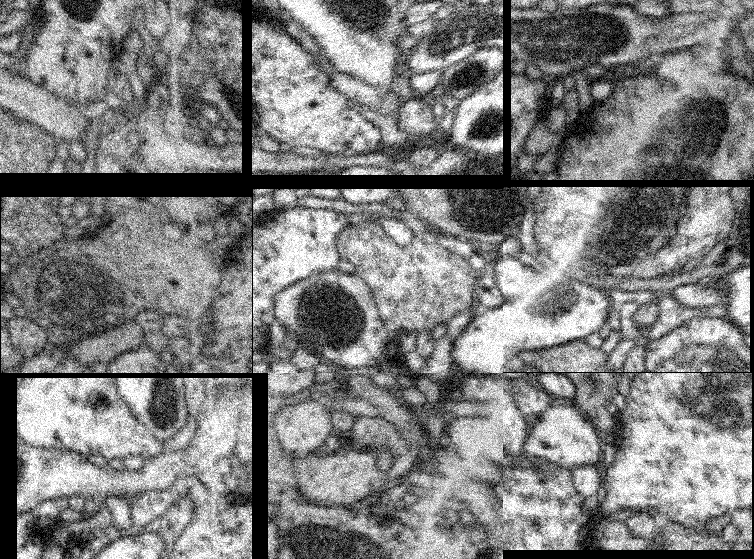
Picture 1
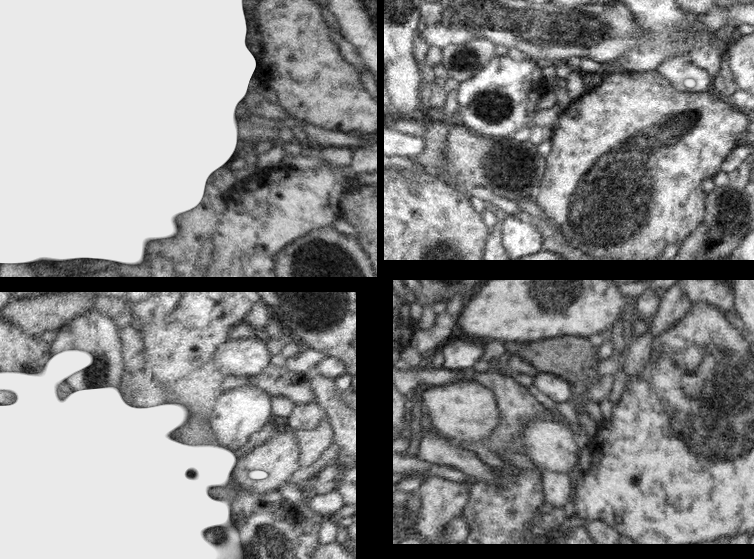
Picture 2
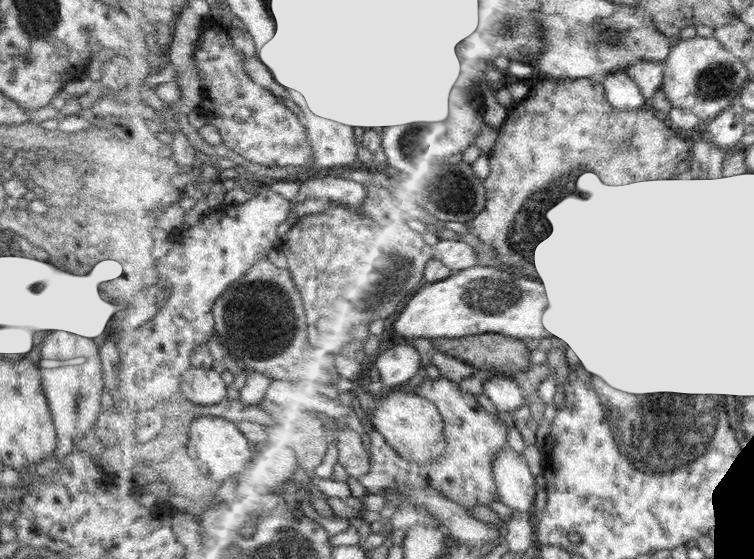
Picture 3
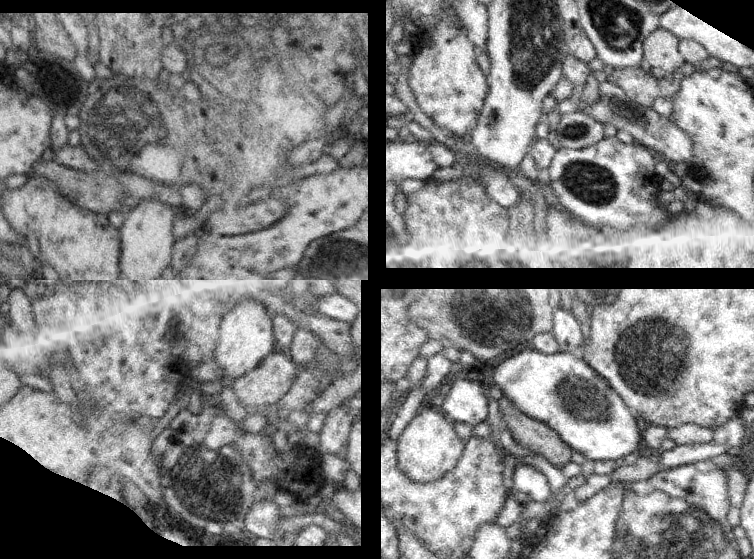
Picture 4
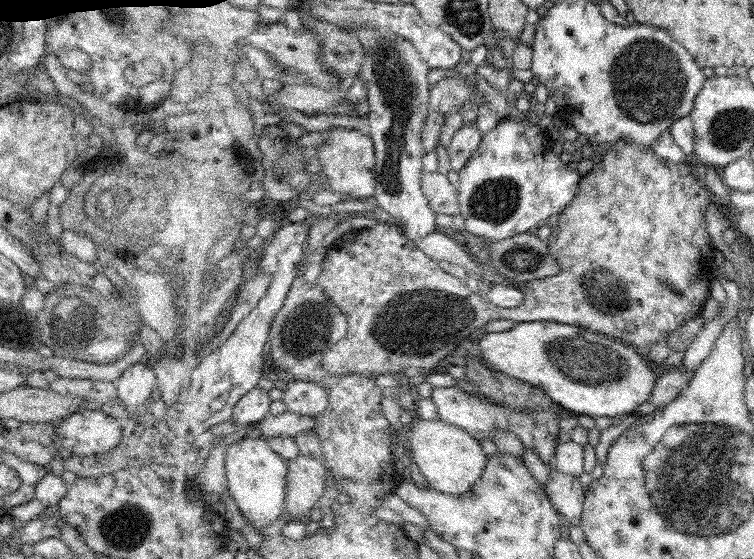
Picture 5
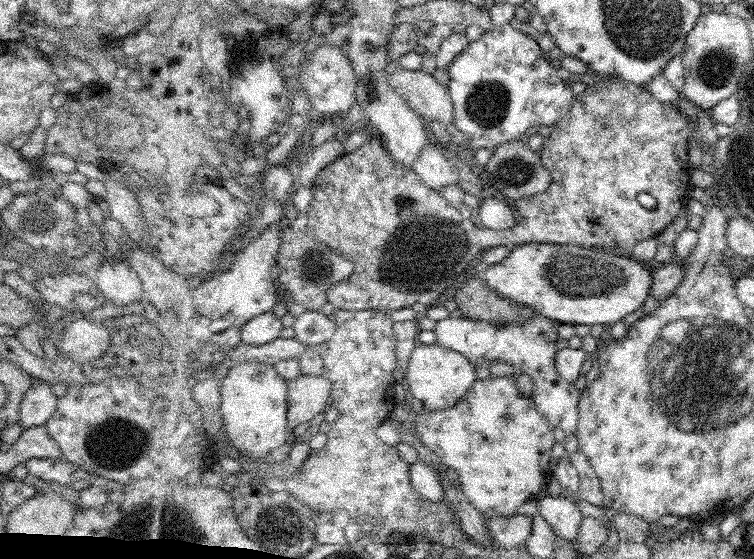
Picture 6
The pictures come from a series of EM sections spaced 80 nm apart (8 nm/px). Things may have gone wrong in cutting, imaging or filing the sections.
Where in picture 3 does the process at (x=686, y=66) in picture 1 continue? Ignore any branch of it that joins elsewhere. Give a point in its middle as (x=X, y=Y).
(x=624, y=94)

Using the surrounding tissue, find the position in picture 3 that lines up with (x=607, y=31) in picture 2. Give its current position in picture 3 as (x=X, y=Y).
(x=534, y=33)

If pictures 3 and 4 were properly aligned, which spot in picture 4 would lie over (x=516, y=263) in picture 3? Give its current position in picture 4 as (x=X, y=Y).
(x=610, y=373)

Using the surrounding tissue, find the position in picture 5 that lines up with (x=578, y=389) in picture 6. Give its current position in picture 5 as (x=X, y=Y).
(x=581, y=484)

